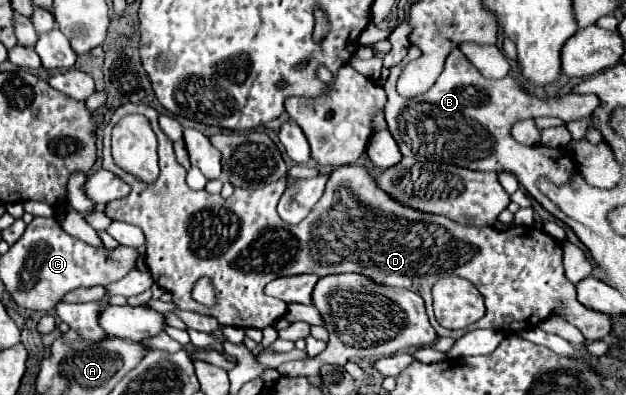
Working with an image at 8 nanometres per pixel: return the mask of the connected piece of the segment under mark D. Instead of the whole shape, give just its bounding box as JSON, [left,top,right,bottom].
[102,103,610,343]

